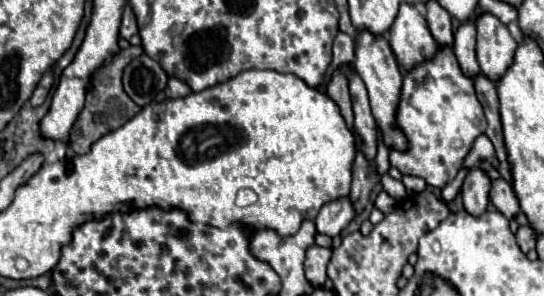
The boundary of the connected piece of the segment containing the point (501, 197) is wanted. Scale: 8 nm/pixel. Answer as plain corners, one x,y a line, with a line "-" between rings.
504,178
492,180
490,200
492,200
492,204
494,204
508,220
512,220
512,218
520,212
516,194
514,194
514,190
512,190
512,184
510,184
508,180
504,180

